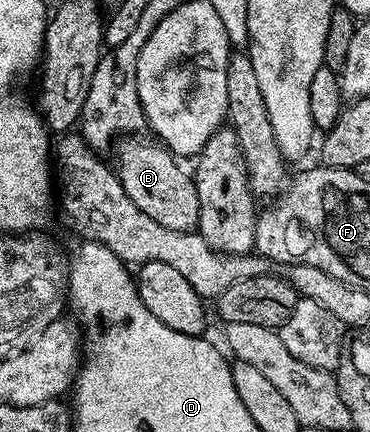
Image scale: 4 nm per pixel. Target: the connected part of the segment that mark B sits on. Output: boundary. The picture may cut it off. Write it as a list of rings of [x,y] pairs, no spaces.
[[[126,137],[117,144],[118,167],[116,174],[124,185],[124,193],[143,213],[148,213],[152,221],[164,225],[164,229],[193,231],[200,217],[200,197],[196,193],[194,176],[181,167],[179,160],[165,146],[154,143],[141,143],[141,138]]]

